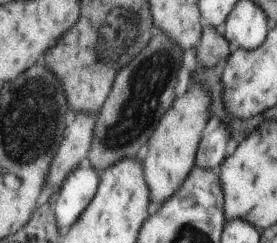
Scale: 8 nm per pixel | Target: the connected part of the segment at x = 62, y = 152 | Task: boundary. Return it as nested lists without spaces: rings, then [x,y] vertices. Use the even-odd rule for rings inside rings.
[[[91,112],[89,113],[77,113],[75,119],[67,126],[67,129],[62,133],[62,142],[54,153],[54,158],[51,160],[51,166],[49,166],[49,174],[45,178],[45,184],[43,186],[43,191],[47,194],[47,187],[50,187],[51,198],[55,198],[57,191],[65,179],[72,171],[76,171],[79,163],[88,156],[88,151],[90,148],[90,141],[92,132],[94,131],[94,122],[91,118]]]

